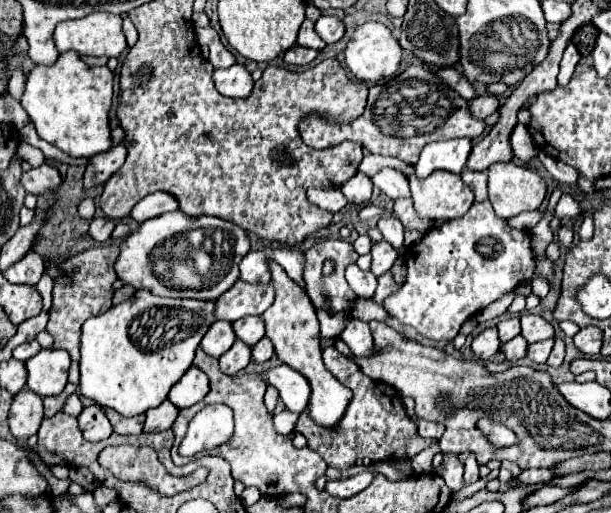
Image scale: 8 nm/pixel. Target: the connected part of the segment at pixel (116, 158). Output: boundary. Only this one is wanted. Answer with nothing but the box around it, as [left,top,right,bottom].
[85,141,127,189]

